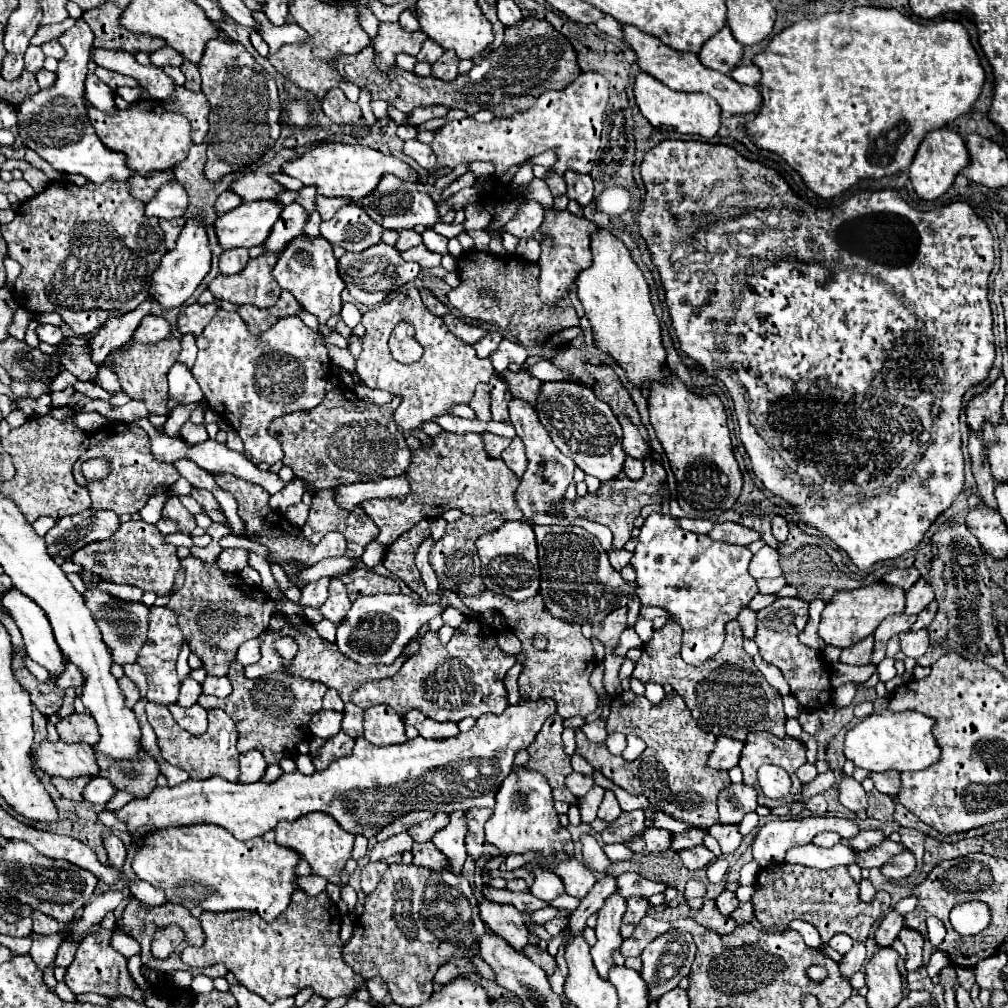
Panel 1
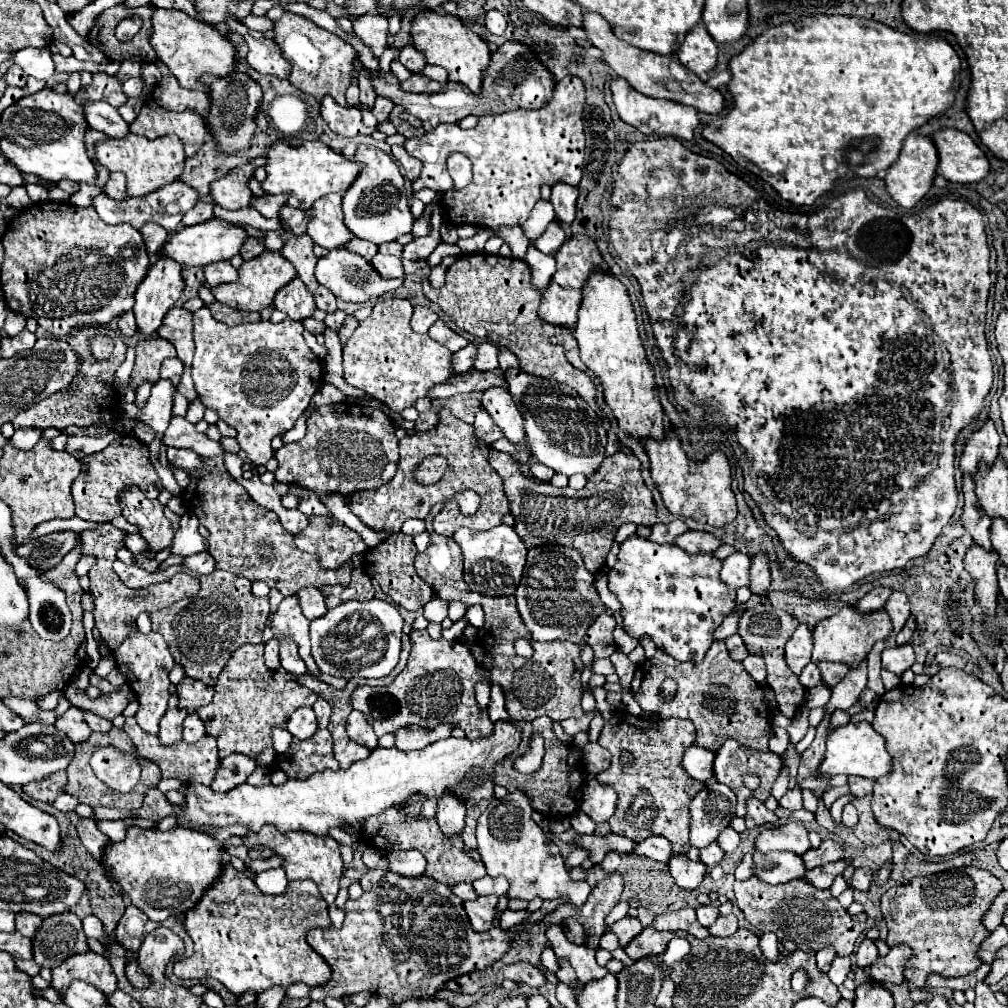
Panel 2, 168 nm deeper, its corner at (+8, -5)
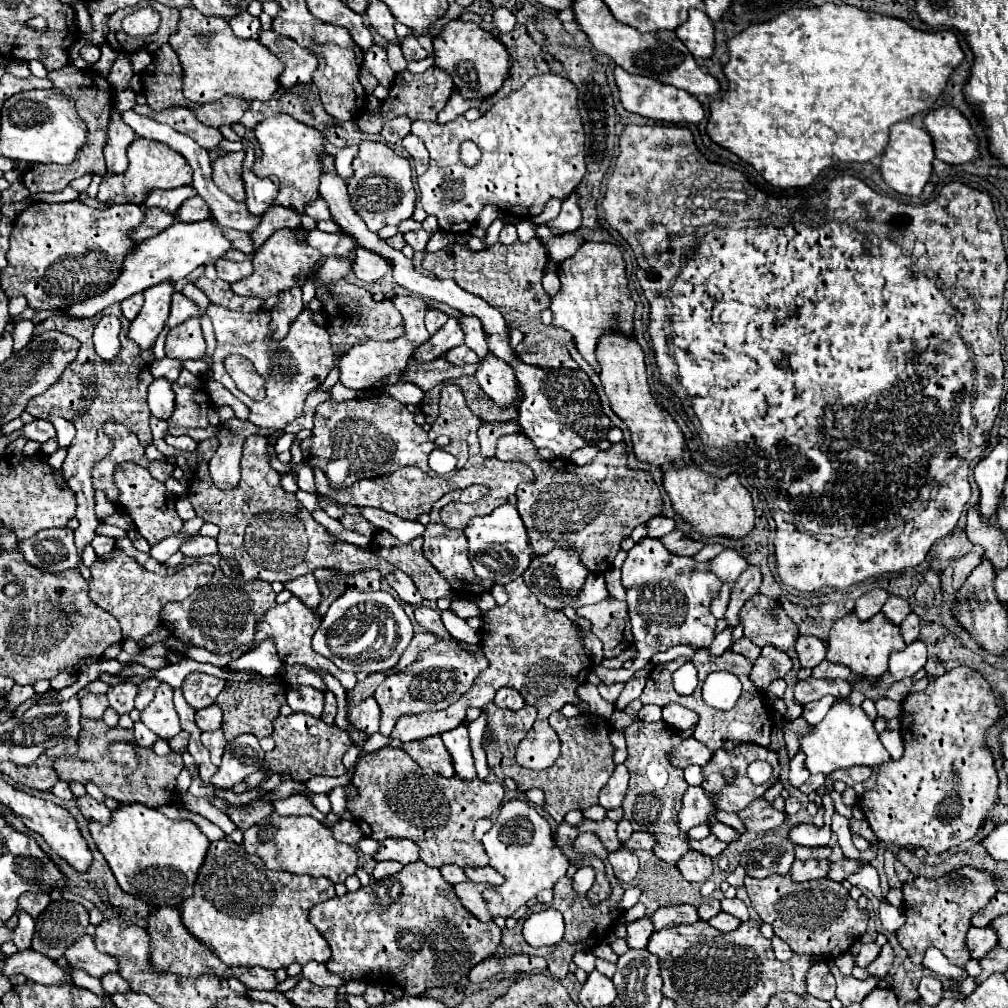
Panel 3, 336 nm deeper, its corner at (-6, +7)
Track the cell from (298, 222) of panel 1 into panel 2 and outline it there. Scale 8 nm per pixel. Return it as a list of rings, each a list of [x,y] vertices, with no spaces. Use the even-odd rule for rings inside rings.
[[[248,237],[246,243],[244,243],[244,247],[240,249],[240,255],[242,255],[244,259],[254,259],[256,255],[260,255],[260,253],[264,253],[264,251],[266,251],[266,247],[264,247],[264,241],[262,241],[262,239]]]

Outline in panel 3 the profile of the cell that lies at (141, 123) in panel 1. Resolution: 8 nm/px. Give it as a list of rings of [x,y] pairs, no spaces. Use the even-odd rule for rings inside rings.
[[[134,139],[128,147],[128,171],[124,175],[104,177],[100,183],[98,199],[108,203],[134,203],[138,207],[144,205],[144,199],[148,199],[150,191],[154,189],[176,189],[182,185],[192,183],[192,167],[170,147],[164,143],[156,143],[150,139]]]

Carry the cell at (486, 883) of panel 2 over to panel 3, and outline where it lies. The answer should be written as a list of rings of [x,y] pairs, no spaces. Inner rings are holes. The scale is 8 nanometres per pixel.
[[[468,867],[468,869],[464,869],[464,873],[470,881],[476,881],[476,883],[490,883],[490,885],[500,885],[502,883],[500,873],[492,871],[492,867],[480,867],[480,869]]]

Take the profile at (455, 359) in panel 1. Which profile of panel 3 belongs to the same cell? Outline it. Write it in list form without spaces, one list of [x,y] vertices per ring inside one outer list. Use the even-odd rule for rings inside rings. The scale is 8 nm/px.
[[[394,297],[392,303],[398,307],[398,311],[404,315],[404,327],[406,333],[394,341],[364,341],[352,347],[352,351],[348,351],[340,363],[338,363],[338,375],[340,375],[340,383],[348,389],[372,389],[372,387],[380,387],[386,383],[396,383],[402,375],[402,371],[406,369],[406,363],[412,355],[412,351],[416,347],[420,347],[422,343],[428,341],[428,331],[424,327],[424,313],[426,313],[426,303],[418,297]]]

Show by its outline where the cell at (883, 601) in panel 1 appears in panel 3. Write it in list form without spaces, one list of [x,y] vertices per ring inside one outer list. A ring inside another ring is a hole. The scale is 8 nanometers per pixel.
[[[848,613],[844,619],[836,621],[830,629],[830,639],[828,639],[828,651],[826,659],[832,663],[848,665],[852,673],[858,677],[870,681],[872,685],[880,683],[880,677],[888,669],[888,657],[892,651],[902,651],[906,647],[900,629],[892,625],[888,619],[884,619],[882,613],[874,615],[868,621],[860,621],[854,613]]]

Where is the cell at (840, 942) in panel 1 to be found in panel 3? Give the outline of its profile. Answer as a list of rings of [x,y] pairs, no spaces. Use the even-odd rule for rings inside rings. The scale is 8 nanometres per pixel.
[[[820,961],[820,963],[816,963],[816,965],[812,965],[808,969],[806,991],[810,995],[818,997],[818,999],[824,999],[824,1001],[832,1001],[834,999],[836,983],[834,983],[834,977],[832,977],[826,961]]]

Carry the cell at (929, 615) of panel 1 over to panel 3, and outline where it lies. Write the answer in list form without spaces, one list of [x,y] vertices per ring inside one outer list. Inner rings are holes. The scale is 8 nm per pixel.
[[[910,613],[910,615],[900,623],[900,633],[902,633],[902,637],[904,637],[906,645],[908,645],[908,643],[914,643],[914,641],[918,639],[918,631],[920,631],[918,615]]]

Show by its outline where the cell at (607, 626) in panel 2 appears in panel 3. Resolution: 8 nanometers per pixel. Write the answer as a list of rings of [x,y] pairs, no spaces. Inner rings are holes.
[[[606,597],[596,605],[586,605],[576,609],[576,613],[592,623],[592,633],[604,645],[604,657],[618,657],[624,649],[632,647],[632,633],[628,627],[626,603]]]

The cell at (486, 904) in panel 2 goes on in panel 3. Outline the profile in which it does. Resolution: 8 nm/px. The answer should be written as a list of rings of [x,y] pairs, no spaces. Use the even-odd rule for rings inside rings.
[[[464,881],[464,883],[454,885],[454,893],[460,899],[460,903],[484,923],[492,921],[492,915],[486,911],[486,903],[482,899],[482,891],[488,889],[488,887],[492,887],[492,885],[488,885],[488,883],[472,883],[472,881]]]

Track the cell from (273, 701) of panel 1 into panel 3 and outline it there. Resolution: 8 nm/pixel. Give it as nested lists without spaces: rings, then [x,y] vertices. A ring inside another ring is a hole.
[[[226,683],[222,693],[216,699],[216,705],[224,713],[222,731],[226,739],[234,739],[242,733],[252,733],[258,739],[272,735],[272,721],[278,717],[280,705],[286,703],[286,685],[270,683],[270,685],[256,685],[256,683]]]

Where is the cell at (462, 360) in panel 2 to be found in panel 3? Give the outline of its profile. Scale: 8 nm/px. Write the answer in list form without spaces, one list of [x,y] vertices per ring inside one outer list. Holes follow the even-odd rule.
[[[466,345],[454,347],[454,349],[448,351],[444,357],[446,357],[448,363],[452,363],[452,365],[468,365],[468,363],[478,363],[478,361],[480,361],[478,355],[476,355],[472,349],[468,349]]]

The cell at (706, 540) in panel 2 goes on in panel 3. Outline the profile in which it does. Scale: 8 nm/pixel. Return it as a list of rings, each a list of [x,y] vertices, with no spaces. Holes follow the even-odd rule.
[[[672,531],[664,537],[660,537],[660,541],[664,543],[664,547],[668,547],[668,551],[672,551],[674,555],[686,555],[686,557],[692,557],[694,553],[698,553],[704,543],[698,543],[698,541],[692,541],[688,537],[684,537],[680,531]]]

